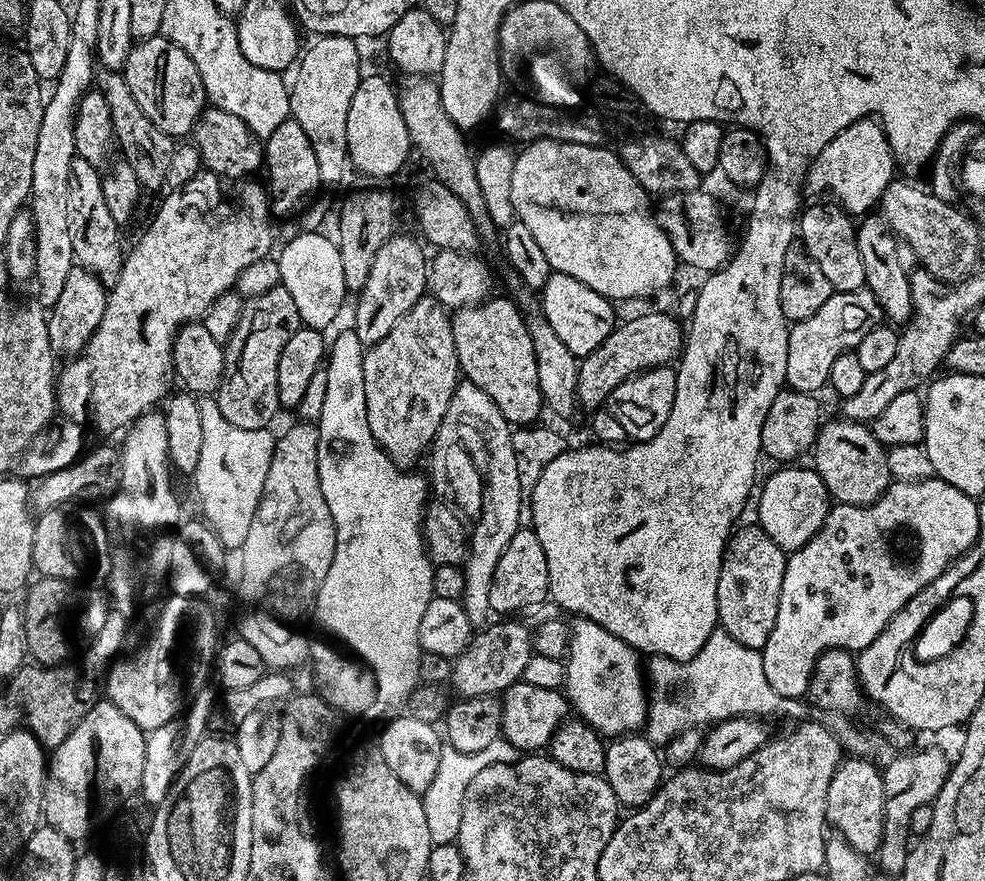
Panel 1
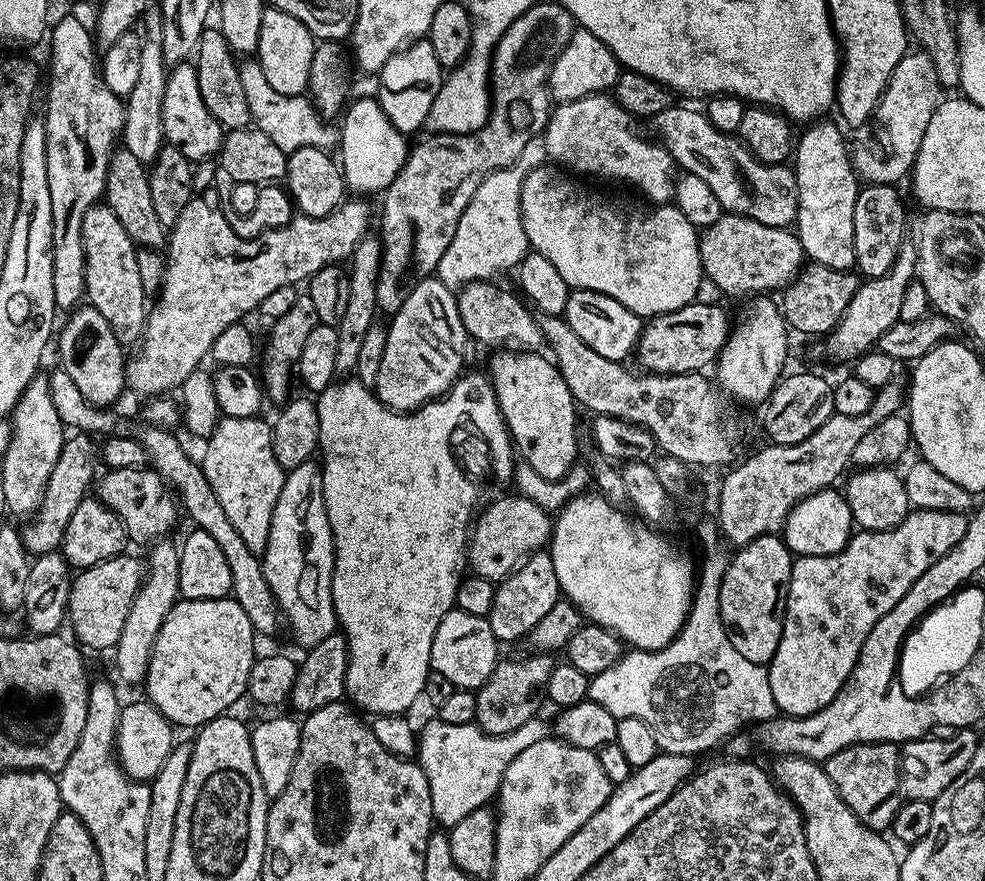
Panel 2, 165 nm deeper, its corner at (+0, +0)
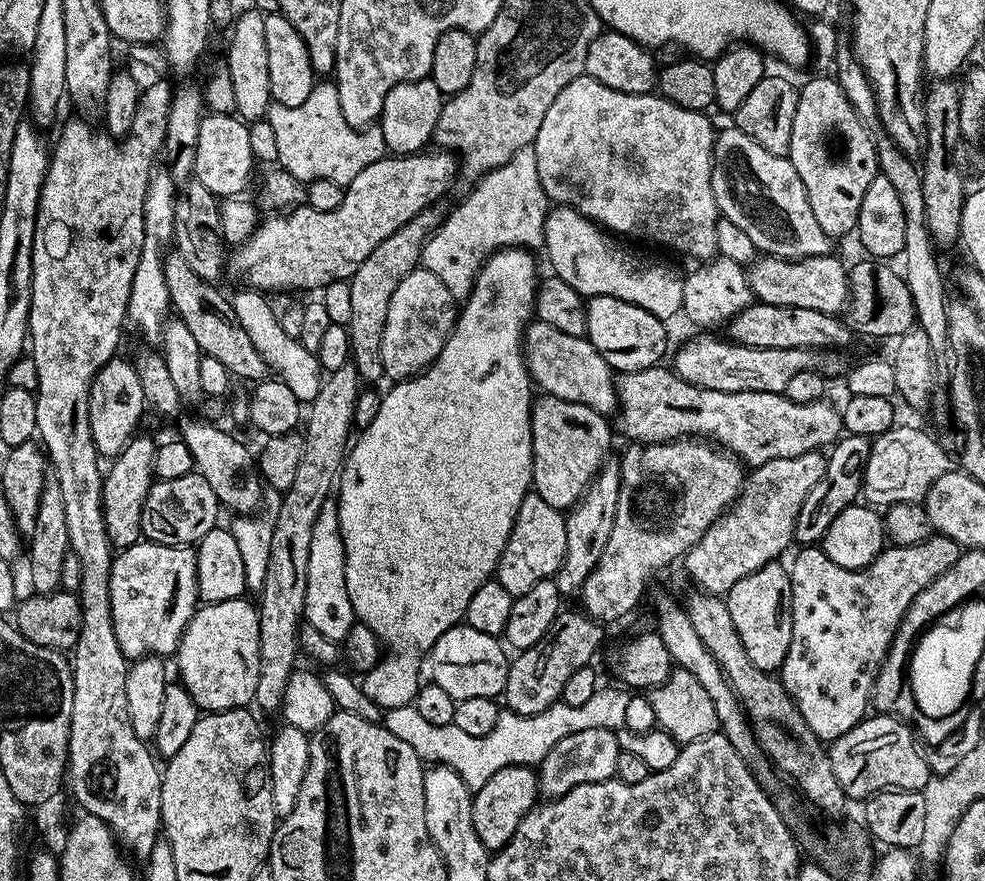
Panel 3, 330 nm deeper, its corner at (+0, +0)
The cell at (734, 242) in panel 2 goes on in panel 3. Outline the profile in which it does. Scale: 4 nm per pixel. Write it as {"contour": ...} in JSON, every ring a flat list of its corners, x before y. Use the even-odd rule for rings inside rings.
{"contour":[[836,254,811,256,801,260,784,260,781,256,761,255,747,269,753,297,759,303,774,306,806,306,806,310,822,310,835,316,848,306,848,273]]}

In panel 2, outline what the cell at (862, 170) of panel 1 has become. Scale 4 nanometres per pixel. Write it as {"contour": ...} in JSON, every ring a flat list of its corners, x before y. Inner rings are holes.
{"contour":[[923,50,909,51,902,62,894,66,894,74,890,74,890,82,876,108,874,120,880,123,880,140,884,143,884,152,876,148,860,148,852,152,852,166,864,184,899,185,900,179,903,176,905,179,911,173,922,138,925,137,926,126,941,99,942,89,938,82,938,70,934,70,934,62]]}

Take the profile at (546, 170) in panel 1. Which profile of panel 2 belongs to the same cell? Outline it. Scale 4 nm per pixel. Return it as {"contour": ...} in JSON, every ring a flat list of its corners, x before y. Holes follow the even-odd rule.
{"contour":[[545,162,522,182,522,222,531,251,554,262,569,289,585,288,606,294,641,318,661,316,693,303,700,281,705,279,700,261,698,229,675,203,656,204,647,212,628,200,611,200,584,184,575,184,567,171]]}

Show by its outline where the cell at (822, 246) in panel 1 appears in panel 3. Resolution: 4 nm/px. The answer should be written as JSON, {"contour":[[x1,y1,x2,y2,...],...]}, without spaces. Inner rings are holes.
{"contour":[[816,76,799,93,787,157,794,170,798,170,802,186,806,186,810,210,814,210,818,226,833,238,855,233,862,197,880,167,873,133,868,133,869,125,850,106,850,98,846,98,839,79]]}

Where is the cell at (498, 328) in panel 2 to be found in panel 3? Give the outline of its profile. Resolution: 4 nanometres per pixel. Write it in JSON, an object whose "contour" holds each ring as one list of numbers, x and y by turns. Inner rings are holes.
{"contour":[[533,319,526,329,524,358,528,362,528,374,533,385,541,393,590,406,590,410,605,418,617,411,614,369,606,362,606,358,602,358,602,354,598,354,598,350,594,350,587,338,562,334,562,330,554,330,554,326,546,326,546,322]]}

